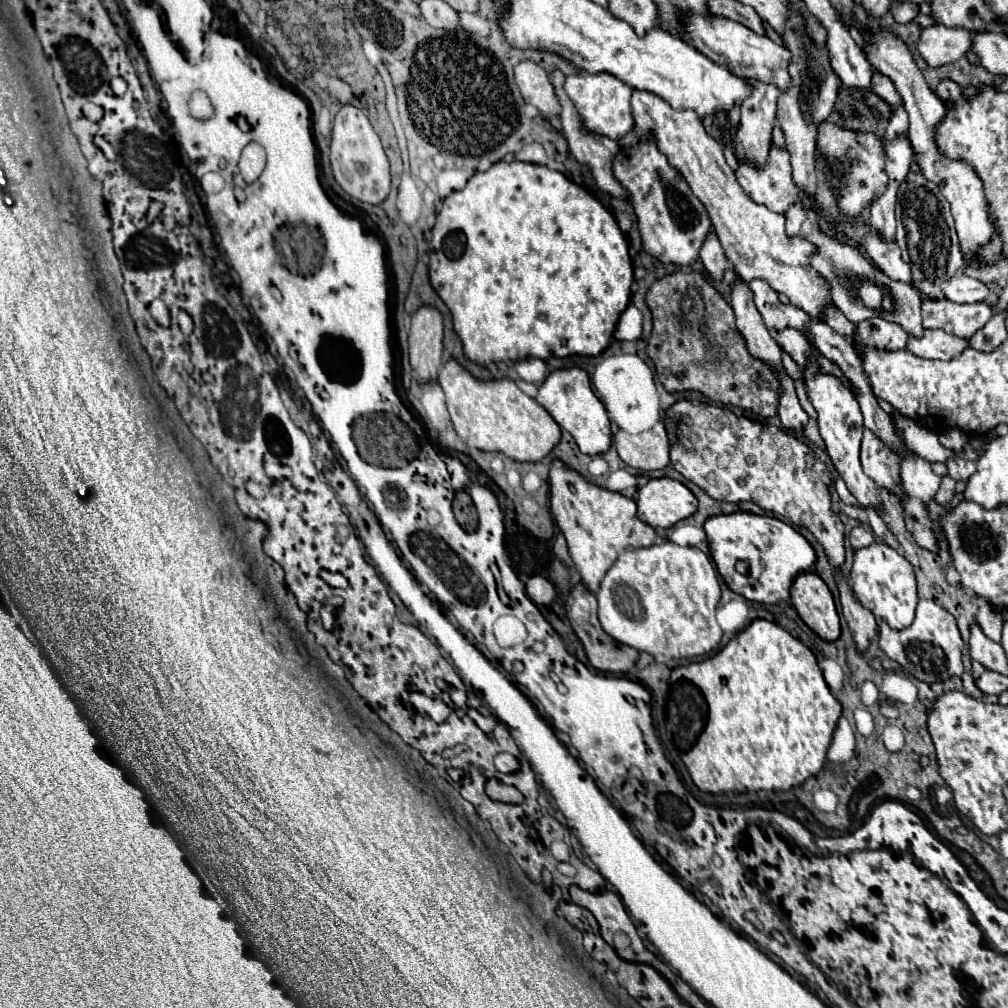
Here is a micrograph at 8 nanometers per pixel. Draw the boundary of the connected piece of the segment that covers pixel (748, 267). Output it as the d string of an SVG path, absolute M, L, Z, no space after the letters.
M633 91L631 109L639 141L653 139L659 151L667 155L669 163L685 177L691 191L703 199L711 223L715 225L713 231L717 233L735 273L747 283L751 279L767 281L777 293L785 293L791 303L803 307L813 319L819 319L819 303L823 303L823 299L831 303L831 297L825 279L809 265L815 247L811 247L807 239L787 239L785 217L747 197L723 157L721 143L705 131L703 121L695 111L677 111L649 91Z

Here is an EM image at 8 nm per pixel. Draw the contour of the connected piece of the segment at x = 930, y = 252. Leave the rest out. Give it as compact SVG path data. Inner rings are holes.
M917 161L911 163L911 171L899 187L897 203L897 245L903 253L903 261L911 267L913 281L947 281L951 279L963 265L965 257L961 253L961 245L953 231L951 203L939 193L937 183L929 181Z

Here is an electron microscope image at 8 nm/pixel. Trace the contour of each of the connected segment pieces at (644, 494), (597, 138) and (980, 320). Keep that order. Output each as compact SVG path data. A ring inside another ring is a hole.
M669 477L651 479L639 489L637 517L651 527L669 529L697 511L697 497Z
M561 71L551 73L551 83L553 83L553 87L555 87L555 91L557 91L557 97L559 97L559 101L561 101L561 107L563 107L563 111L561 111L561 123L563 123L563 135L565 135L565 139L567 139L567 143L569 143L569 151L575 155L575 159L577 159L579 163L587 165L587 167L593 171L595 183L597 183L597 187L599 187L601 191L605 191L605 193L609 193L609 195L613 195L613 197L617 197L617 199L629 199L627 189L625 189L625 187L615 179L615 175L613 175L613 161L615 161L615 155L617 155L617 151L619 151L619 143L617 143L617 141L611 141L611 139L607 139L607 137L601 137L601 135L585 133L585 131L583 131L583 127L581 127L581 123L579 123L579 115L577 115L577 111L575 111L571 99L567 97L567 93L563 91L563 81L565 81L565 75L563 75Z
M923 299L921 315L923 327L943 329L955 337L969 339L991 319L993 309L987 303L959 305L947 299Z

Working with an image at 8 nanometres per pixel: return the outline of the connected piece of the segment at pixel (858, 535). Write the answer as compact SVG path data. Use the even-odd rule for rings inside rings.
M855 527L853 531L851 531L851 547L857 551L857 549L863 549L863 547L869 547L875 539L873 539L873 535L867 531L867 529L863 529L863 527Z

